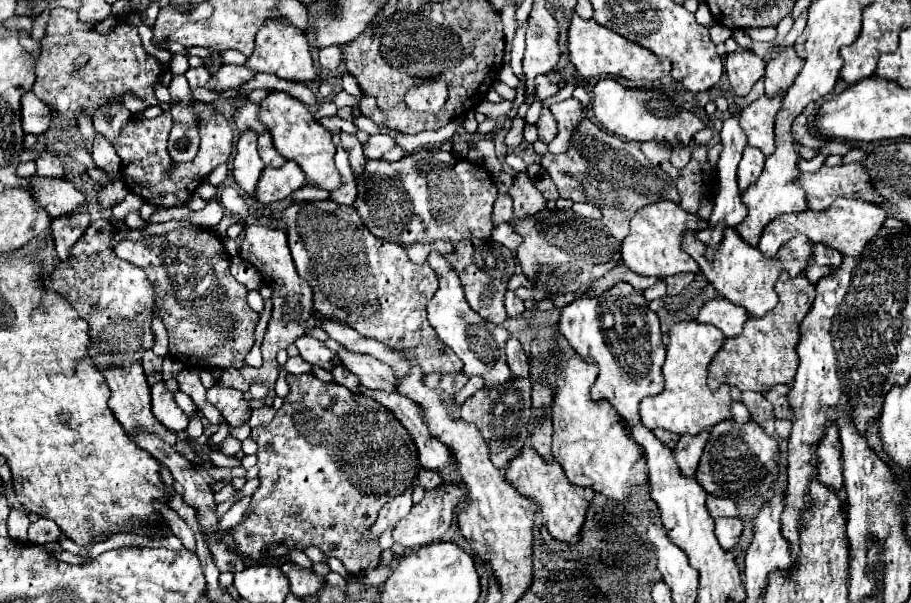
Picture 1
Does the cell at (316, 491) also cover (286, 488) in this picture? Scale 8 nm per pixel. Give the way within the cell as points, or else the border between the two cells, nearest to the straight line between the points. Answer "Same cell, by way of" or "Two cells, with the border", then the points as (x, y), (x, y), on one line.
Same cell, by way of (301, 486)

